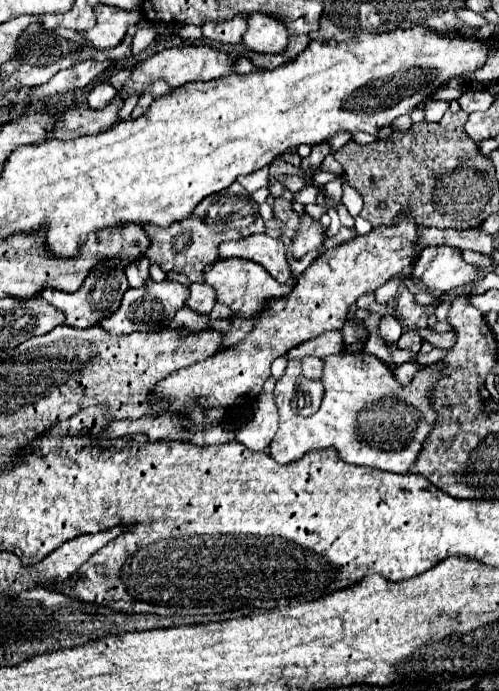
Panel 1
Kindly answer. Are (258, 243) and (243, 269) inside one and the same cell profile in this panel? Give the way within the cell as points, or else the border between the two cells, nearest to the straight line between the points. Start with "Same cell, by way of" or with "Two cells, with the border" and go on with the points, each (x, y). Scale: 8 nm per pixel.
Two cells, with the border (218, 259), (227, 259), (228, 257), (251, 259), (253, 262), (261, 264), (280, 283), (287, 283), (290, 279), (295, 278)

